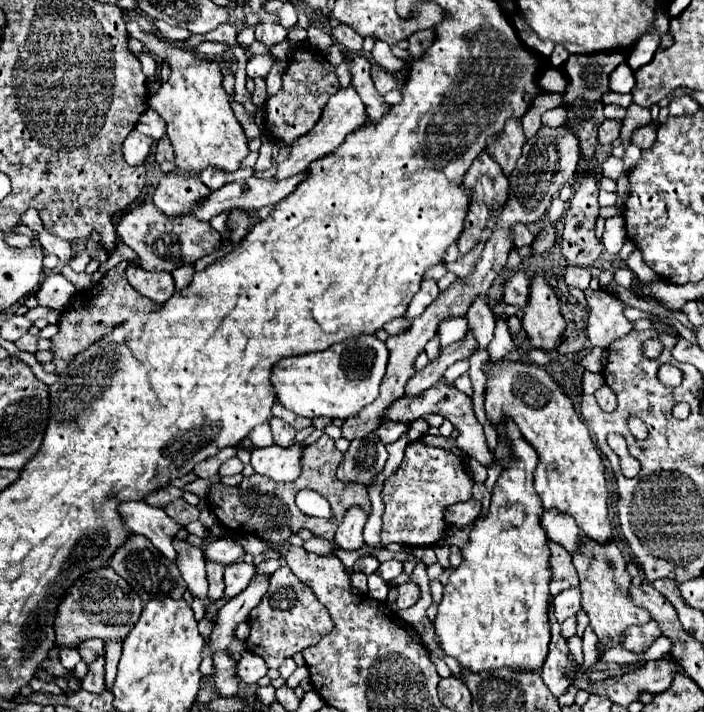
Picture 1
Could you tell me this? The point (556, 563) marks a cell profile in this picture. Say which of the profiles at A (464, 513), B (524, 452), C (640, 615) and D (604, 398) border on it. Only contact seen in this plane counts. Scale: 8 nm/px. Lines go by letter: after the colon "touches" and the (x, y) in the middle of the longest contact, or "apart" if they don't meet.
A: apart
B: touches (549, 568)
C: touches (576, 570)
D: apart

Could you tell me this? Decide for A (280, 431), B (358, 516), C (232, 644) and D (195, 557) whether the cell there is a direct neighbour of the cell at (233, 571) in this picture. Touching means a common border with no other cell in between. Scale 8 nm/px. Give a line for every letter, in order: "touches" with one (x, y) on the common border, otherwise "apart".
A: apart
B: apart
C: touches (244, 589)
D: apart

